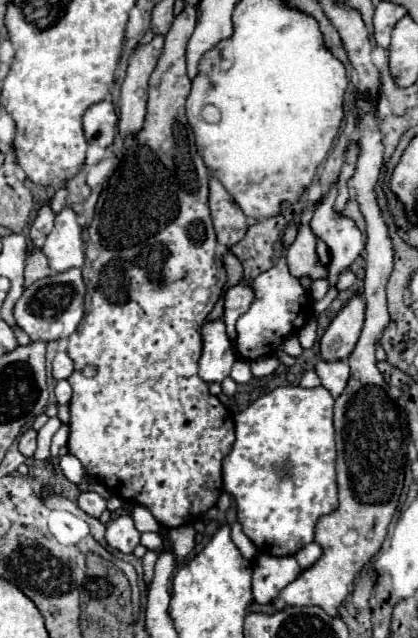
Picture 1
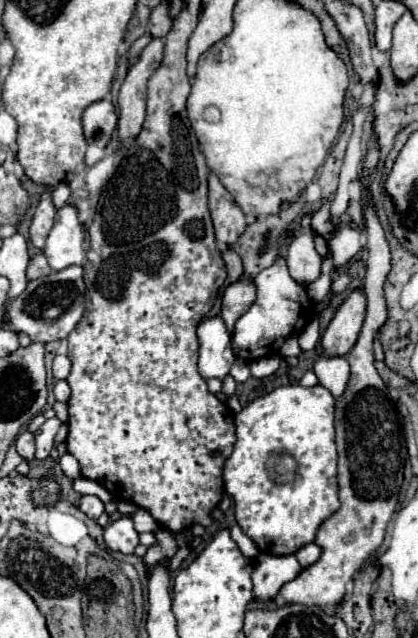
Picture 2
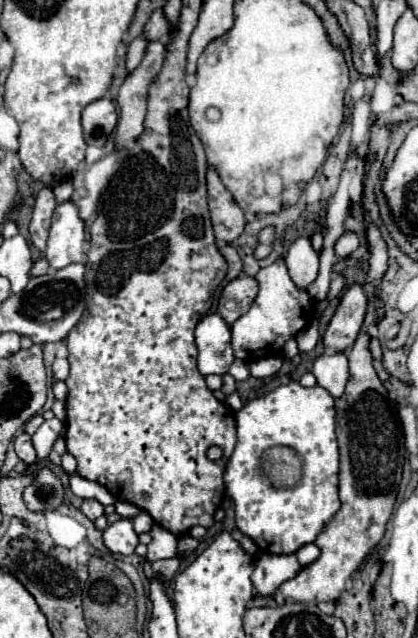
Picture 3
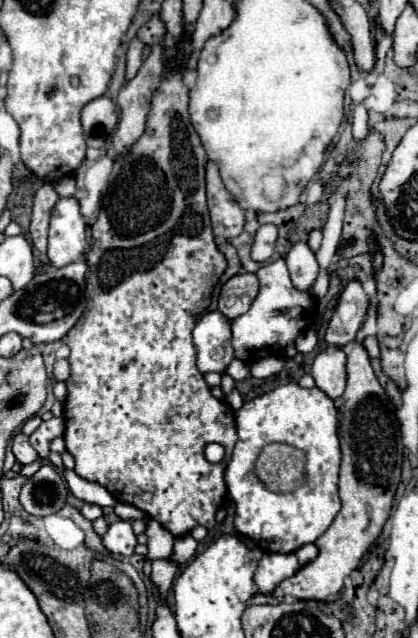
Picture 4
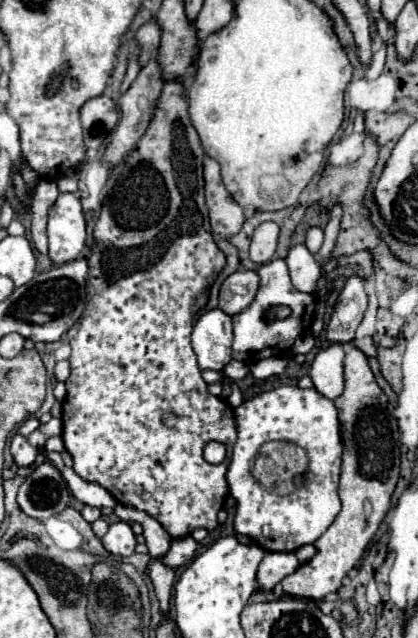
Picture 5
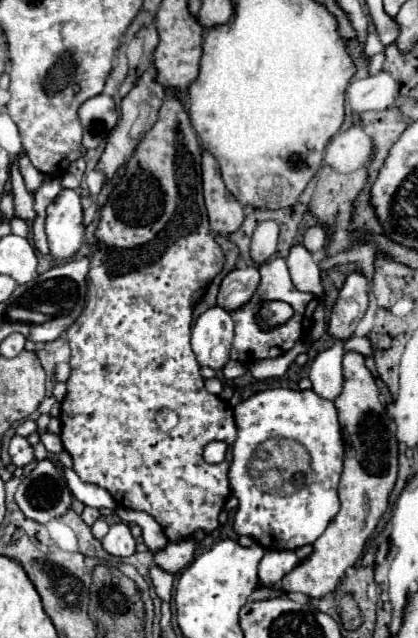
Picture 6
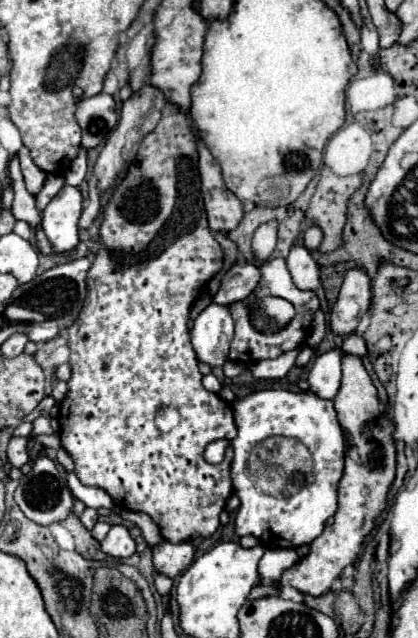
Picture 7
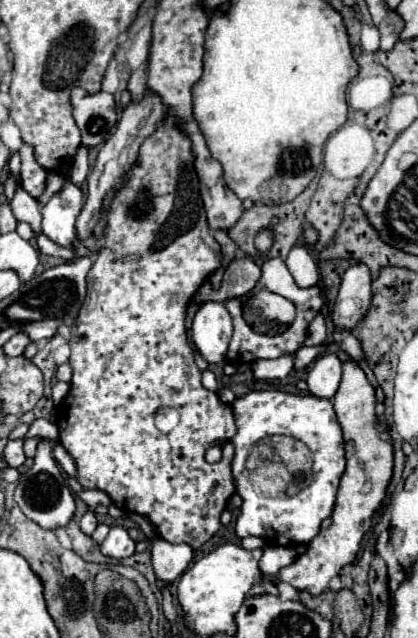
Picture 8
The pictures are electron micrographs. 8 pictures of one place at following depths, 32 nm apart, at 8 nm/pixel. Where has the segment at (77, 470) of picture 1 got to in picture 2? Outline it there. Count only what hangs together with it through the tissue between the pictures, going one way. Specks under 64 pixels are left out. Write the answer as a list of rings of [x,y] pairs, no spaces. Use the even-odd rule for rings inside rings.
[[[64,454],[60,458],[60,466],[64,470],[64,474],[68,478],[78,478],[80,476],[80,466],[78,466],[78,460],[72,456],[72,454]]]

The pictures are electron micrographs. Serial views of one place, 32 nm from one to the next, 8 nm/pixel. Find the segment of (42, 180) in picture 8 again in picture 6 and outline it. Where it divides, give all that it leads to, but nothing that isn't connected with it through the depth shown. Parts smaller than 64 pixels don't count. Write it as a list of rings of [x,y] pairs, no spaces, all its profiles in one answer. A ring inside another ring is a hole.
[[[24,150],[20,152],[20,170],[24,172],[24,180],[26,180],[26,188],[28,188],[28,192],[34,194],[34,192],[40,188],[40,184],[44,182],[44,174],[38,172],[38,170],[30,164],[30,158],[26,156]]]

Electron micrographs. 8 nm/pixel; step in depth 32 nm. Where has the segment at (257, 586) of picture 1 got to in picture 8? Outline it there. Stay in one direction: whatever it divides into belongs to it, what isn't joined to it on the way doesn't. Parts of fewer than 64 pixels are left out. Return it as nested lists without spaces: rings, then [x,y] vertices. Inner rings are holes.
[[[266,546],[264,548],[264,556],[260,560],[260,570],[264,576],[270,576],[270,578],[276,578],[278,576],[278,570],[288,566],[294,558],[298,556],[296,548],[290,546]]]

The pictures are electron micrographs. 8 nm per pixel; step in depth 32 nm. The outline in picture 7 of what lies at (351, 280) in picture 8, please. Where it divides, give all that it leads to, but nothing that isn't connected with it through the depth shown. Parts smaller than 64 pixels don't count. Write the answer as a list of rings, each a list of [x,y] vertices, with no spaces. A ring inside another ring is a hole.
[[[352,268],[346,272],[340,294],[336,304],[332,306],[332,314],[330,314],[330,322],[332,322],[332,330],[336,334],[350,334],[356,330],[360,318],[368,312],[370,308],[370,278],[366,276],[366,272],[362,272],[362,268]]]

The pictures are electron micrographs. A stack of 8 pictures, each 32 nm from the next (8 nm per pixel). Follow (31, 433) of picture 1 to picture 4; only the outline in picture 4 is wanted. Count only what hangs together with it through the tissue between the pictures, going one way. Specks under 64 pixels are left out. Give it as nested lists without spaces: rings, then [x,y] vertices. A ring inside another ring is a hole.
[[[16,434],[14,440],[12,440],[12,452],[16,456],[16,462],[18,464],[32,464],[36,458],[38,458],[38,452],[30,446],[28,442],[28,436],[24,434]]]

